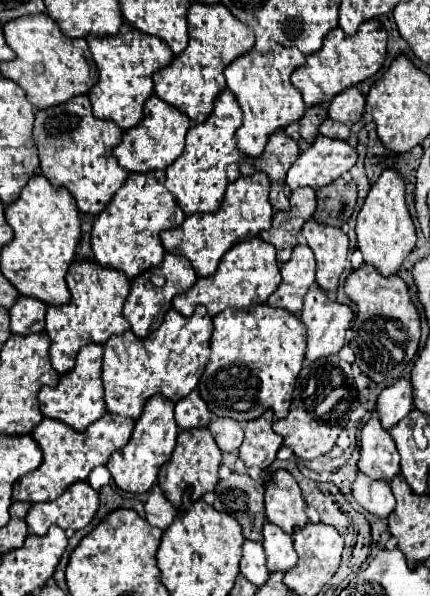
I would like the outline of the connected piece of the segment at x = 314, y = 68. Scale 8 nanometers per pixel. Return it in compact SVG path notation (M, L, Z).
M378 20L362 22L354 36L344 34L342 28L334 28L326 34L322 48L306 56L306 64L292 72L292 84L302 92L306 106L330 102L344 88L374 76L382 68L384 60L386 60L386 30Z

